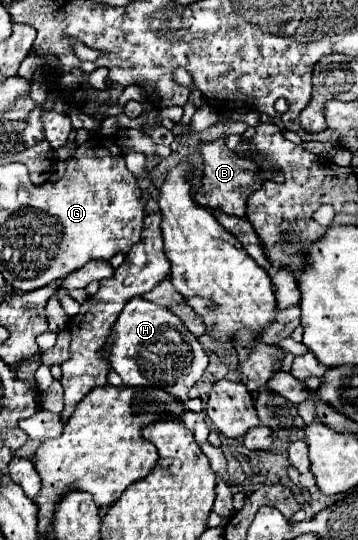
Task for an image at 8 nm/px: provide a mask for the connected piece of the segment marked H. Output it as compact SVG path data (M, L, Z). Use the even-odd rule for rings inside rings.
M132 298L118 316L112 332L102 348L102 356L110 368L118 372L124 386L164 386L176 384L176 398L188 400L188 390L198 382L208 366L208 354L202 350L198 338L176 318L168 308Z

